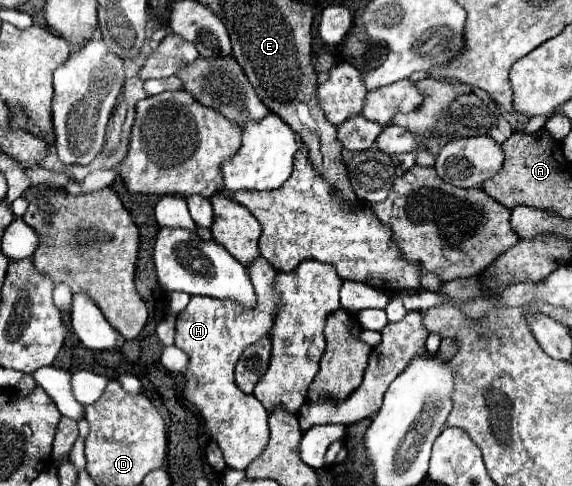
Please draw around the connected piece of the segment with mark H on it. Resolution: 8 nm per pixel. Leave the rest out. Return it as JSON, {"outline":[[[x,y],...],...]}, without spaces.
{"outline":[[[262,257],[248,267],[256,291],[256,307],[244,309],[228,299],[192,297],[188,307],[176,319],[176,347],[188,355],[184,373],[184,397],[200,411],[204,431],[222,449],[230,469],[246,469],[268,445],[268,413],[253,394],[245,394],[234,383],[234,367],[242,351],[270,333],[280,295],[276,291],[278,271]]]}

